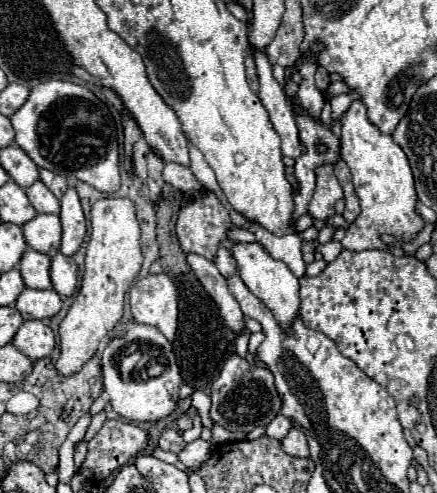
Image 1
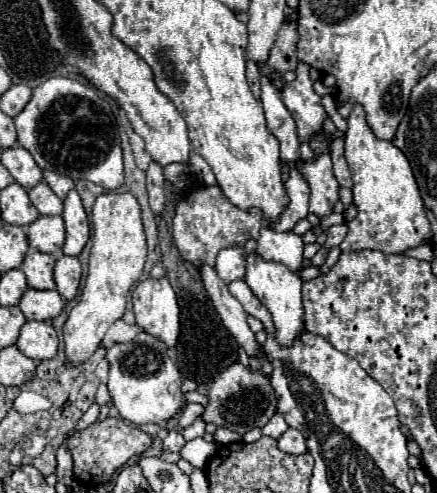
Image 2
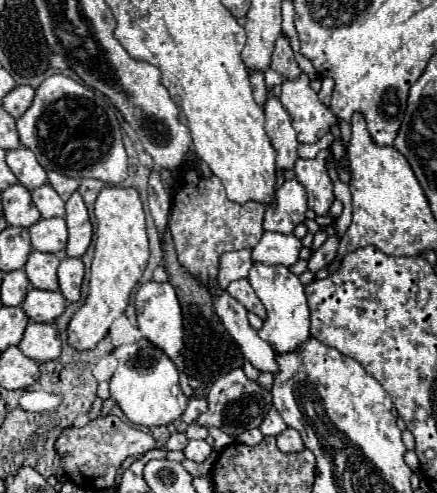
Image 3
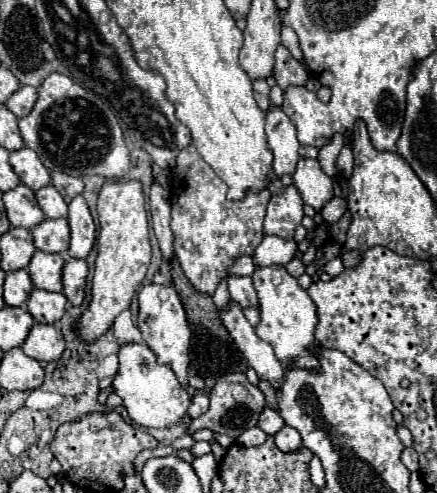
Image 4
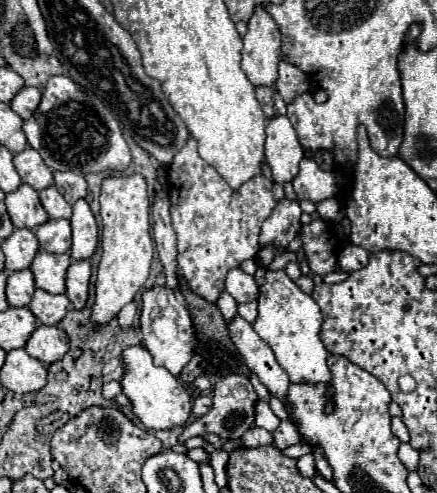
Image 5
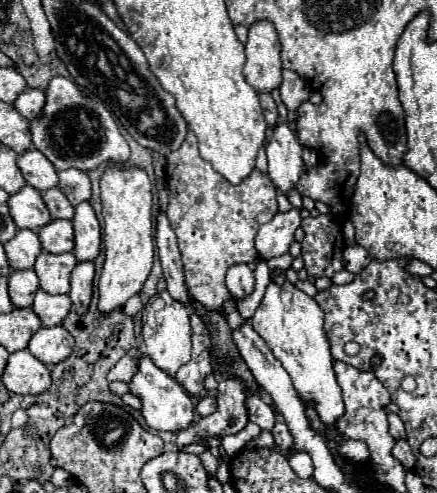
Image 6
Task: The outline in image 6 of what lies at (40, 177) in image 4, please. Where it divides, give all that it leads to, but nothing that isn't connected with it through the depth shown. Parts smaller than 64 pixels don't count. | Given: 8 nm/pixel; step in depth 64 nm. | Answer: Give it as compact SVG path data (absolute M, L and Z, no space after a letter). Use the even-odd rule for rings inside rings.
M26 150L24 154L20 154L18 168L20 168L24 180L40 192L54 188L58 184L58 176L56 176L54 166L38 150Z

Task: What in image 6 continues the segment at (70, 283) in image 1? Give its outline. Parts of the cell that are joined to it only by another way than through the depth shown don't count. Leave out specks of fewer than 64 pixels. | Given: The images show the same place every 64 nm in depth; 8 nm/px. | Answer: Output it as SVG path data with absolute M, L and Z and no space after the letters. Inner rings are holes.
M78 262L70 276L70 300L76 312L86 312L90 298L92 298L92 278L94 278L94 264L92 262Z

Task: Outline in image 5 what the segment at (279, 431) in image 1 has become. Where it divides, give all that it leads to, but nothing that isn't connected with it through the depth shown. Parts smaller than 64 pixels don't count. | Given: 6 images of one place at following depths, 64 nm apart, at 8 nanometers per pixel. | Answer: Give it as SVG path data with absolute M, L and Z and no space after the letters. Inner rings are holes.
M258 400L256 404L256 426L274 432L280 426L280 418L270 410L270 406L264 400Z

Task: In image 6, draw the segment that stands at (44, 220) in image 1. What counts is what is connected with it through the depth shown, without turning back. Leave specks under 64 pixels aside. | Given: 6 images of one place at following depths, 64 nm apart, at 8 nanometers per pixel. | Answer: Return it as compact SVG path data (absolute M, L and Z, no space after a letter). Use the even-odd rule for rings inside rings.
M52 220L38 232L40 244L50 254L64 254L74 250L74 232L70 220Z

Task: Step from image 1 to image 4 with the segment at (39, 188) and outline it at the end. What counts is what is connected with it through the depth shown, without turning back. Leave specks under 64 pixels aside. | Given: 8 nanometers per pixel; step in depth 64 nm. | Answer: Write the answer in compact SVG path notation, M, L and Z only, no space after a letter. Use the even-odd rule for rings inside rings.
M52 184L36 190L36 200L40 210L46 214L46 218L66 218L68 204Z

